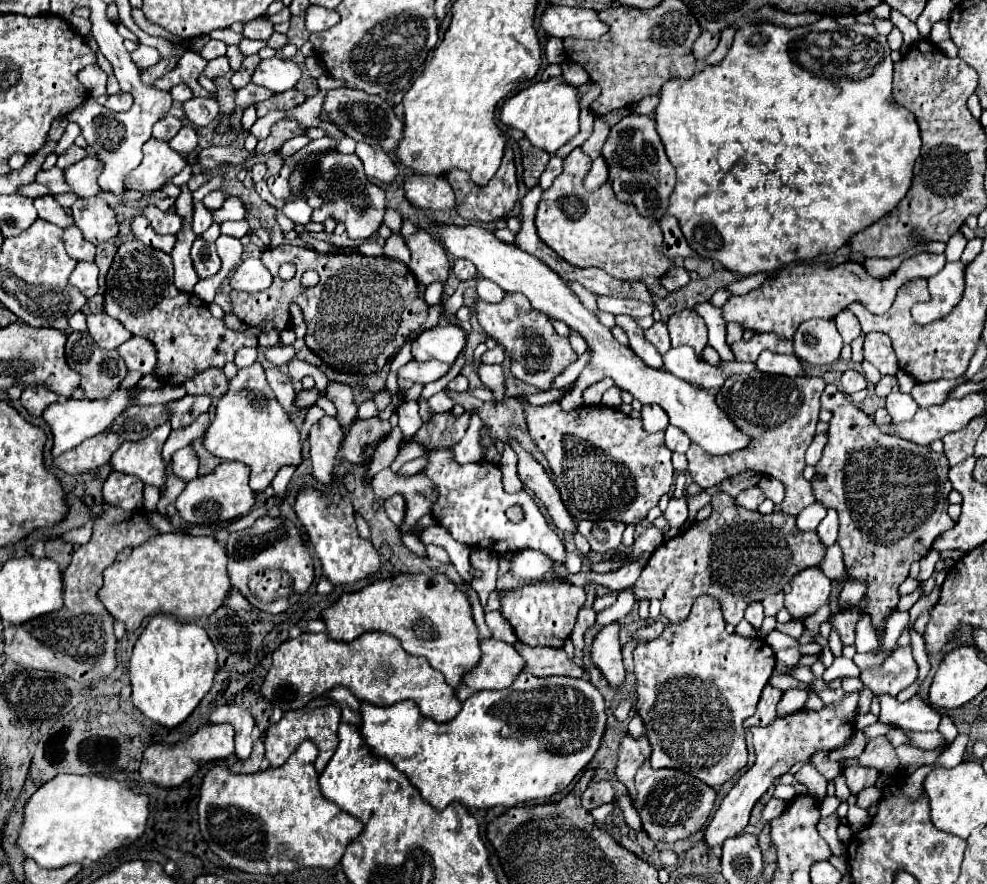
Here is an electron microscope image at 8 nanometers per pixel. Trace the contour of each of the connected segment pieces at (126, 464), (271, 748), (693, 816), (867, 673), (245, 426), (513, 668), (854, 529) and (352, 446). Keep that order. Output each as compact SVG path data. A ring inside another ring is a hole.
M160 424L144 440L120 444L120 448L110 458L112 470L138 476L144 484L160 488L164 482L164 464L160 452L168 434L170 424Z
M328 704L328 706L320 706L320 708L302 708L302 710L292 710L292 712L286 712L282 716L282 720L278 724L272 724L268 730L266 730L266 758L270 760L270 766L272 768L278 768L282 766L288 756L296 750L296 746L302 742L302 740L310 740L318 746L320 754L318 754L318 760L316 760L316 772L320 774L326 764L330 762L336 746L338 746L338 738L336 738L336 730L338 730L338 724L340 724L340 708L334 706L334 704Z
M624 736L618 748L616 778L628 788L628 794L642 818L642 828L652 840L676 842L700 830L714 806L716 790L680 770L654 770L650 766L650 742L646 736Z
M910 646L896 648L894 654L884 662L884 666L874 670L862 670L860 680L874 694L890 694L896 696L900 690L914 684L918 678L918 664L912 658Z
M260 362L238 370L230 380L228 392L216 404L214 420L202 436L202 444L220 460L236 460L250 466L250 488L254 492L268 488L282 466L298 466L302 460L300 434L286 410L278 404Z
M486 638L480 640L482 658L480 662L464 672L462 684L474 690L500 690L508 688L514 678L524 668L524 658L514 650L514 646Z
M828 384L820 396L820 406L832 412L828 426L828 442L824 446L822 458L816 464L816 476L812 478L814 496L826 508L834 508L840 516L840 536L838 544L844 552L844 564L852 568L852 578L866 580L868 606L864 612L872 616L872 624L884 624L890 612L898 602L898 586L906 580L910 564L926 556L932 548L932 542L954 526L954 520L948 516L948 494L952 490L948 480L948 460L944 454L934 452L928 446L916 446L898 436L886 434L878 428L868 414L854 406L846 394L842 394L834 384Z
M378 416L360 420L356 418L346 430L344 430L344 444L340 446L340 456L352 464L368 464L368 458L364 458L364 448L370 442L380 442L390 434L392 426L388 420L380 420Z

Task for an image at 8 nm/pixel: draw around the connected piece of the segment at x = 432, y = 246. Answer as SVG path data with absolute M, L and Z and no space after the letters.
M418 230L410 238L406 238L406 246L412 252L408 268L416 276L416 280L420 284L440 282L446 286L450 262L444 254L444 248L426 230Z

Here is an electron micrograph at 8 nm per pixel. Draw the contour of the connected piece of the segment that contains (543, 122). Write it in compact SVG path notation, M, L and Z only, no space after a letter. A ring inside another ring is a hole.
M552 78L548 82L536 82L508 98L500 110L500 122L506 124L508 128L522 130L526 140L548 152L554 154L560 146L570 142L578 132L580 132L580 122L578 122L578 92L574 86L568 86L564 78Z

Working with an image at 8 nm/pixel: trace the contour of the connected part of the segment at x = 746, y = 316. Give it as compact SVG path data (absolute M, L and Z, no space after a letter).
M918 254L906 258L894 274L882 280L872 278L858 262L844 262L844 264L836 264L834 268L826 262L794 264L766 278L760 288L750 290L744 296L732 296L722 306L722 316L726 324L738 322L744 330L774 332L780 338L792 338L796 334L796 328L802 324L802 320L810 320L810 318L832 320L836 318L838 312L842 312L852 302L862 302L872 314L884 314L892 306L894 296L904 282L916 276L930 278L932 274L940 272L944 264L946 264L944 254Z

